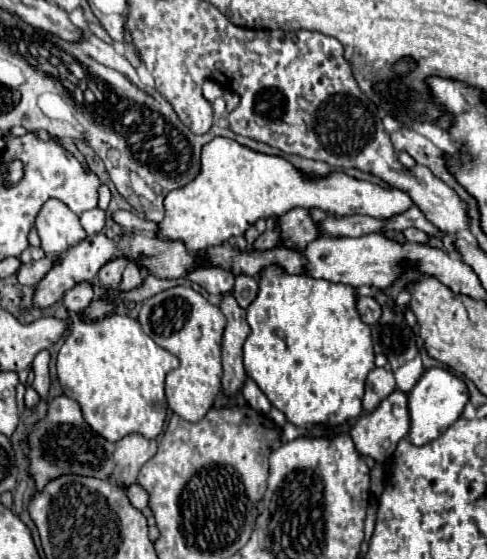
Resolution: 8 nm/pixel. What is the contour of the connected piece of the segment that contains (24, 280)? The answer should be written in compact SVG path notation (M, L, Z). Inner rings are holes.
M42 258L38 262L28 262L28 264L22 264L16 272L18 276L18 282L24 284L24 286L34 286L38 280L42 280L42 276L50 270L54 258Z

